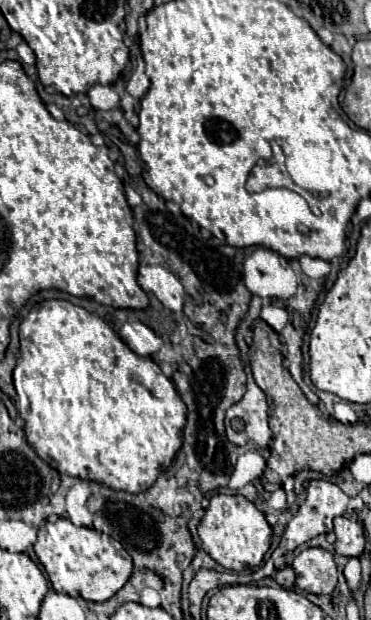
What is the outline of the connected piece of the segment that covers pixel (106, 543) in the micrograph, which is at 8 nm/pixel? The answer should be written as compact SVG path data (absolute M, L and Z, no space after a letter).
M62 517L54 523L44 521L40 525L34 551L58 593L82 597L86 601L108 601L118 589L122 589L128 575L132 575L132 557L116 539L96 529L76 527L70 519Z

